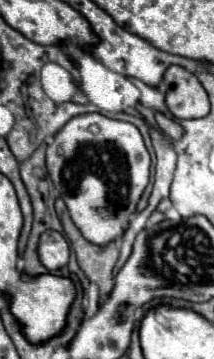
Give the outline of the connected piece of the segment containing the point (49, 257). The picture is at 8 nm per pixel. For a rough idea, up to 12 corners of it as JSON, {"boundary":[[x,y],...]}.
{"boundary":[[60,232],[40,236],[38,254],[48,270],[68,264],[70,246]]}

